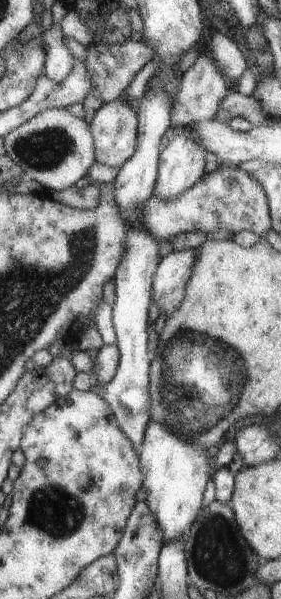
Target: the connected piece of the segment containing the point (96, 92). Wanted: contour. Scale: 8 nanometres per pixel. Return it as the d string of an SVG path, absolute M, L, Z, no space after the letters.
M144 40L135 42L122 42L121 44L94 44L89 51L87 66L89 75L93 81L93 88L88 92L83 101L87 116L85 120L92 123L97 111L107 103L116 100L124 92L132 77L140 71L140 68L151 61L153 51Z

